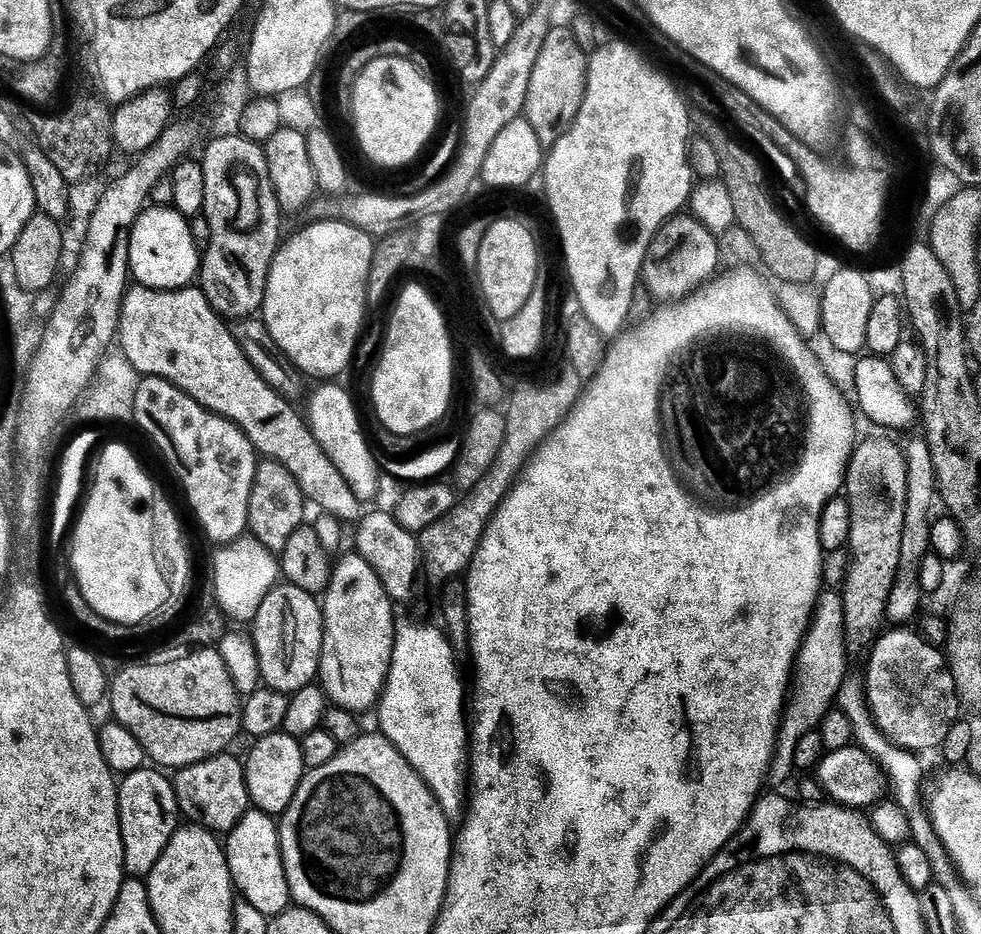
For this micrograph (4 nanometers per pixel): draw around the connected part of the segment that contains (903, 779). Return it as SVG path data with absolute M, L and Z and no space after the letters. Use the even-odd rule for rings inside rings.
M851 671L845 678L839 694L837 696L838 708L848 716L852 724L853 739L859 748L870 753L875 760L881 765L885 771L888 771L889 779L893 785L898 788L897 804L908 819L911 841L919 847L928 850L931 844L934 844L935 832L933 830L933 822L931 815L924 804L920 800L920 784L924 778L924 768L915 753L908 752L904 748L898 747L895 743L880 731L875 723L874 716L868 703L868 693L866 689L866 678L863 673Z

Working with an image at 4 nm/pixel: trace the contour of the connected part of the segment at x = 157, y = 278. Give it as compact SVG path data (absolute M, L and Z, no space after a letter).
M152 206L144 210L132 229L129 246L131 277L141 287L176 291L195 281L201 269L202 252L190 224L176 208Z

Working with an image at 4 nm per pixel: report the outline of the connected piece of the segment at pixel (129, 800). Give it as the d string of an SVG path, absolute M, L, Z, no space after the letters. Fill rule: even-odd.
M145 766L137 772L127 773L119 785L124 870L129 877L147 878L152 873L158 858L162 858L170 838L181 823L182 813L176 797L176 785L163 775L167 776L155 767Z

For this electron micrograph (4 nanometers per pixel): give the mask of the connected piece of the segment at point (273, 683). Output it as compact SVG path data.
M287 582L281 583L256 611L254 627L260 674L269 689L291 694L319 677L324 654L324 609L313 593Z

